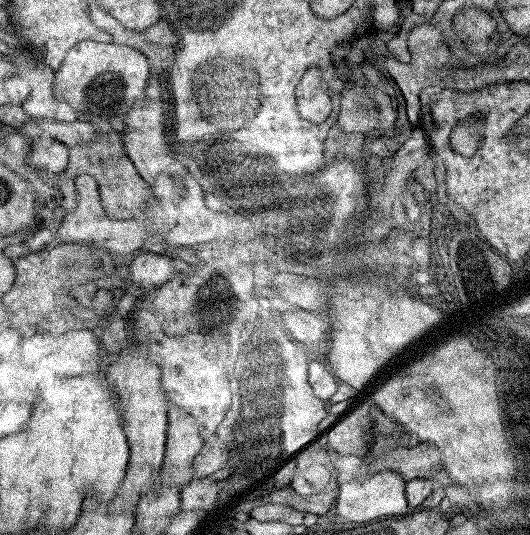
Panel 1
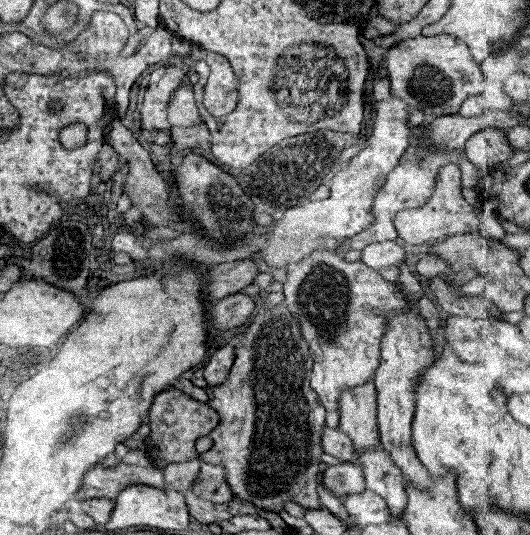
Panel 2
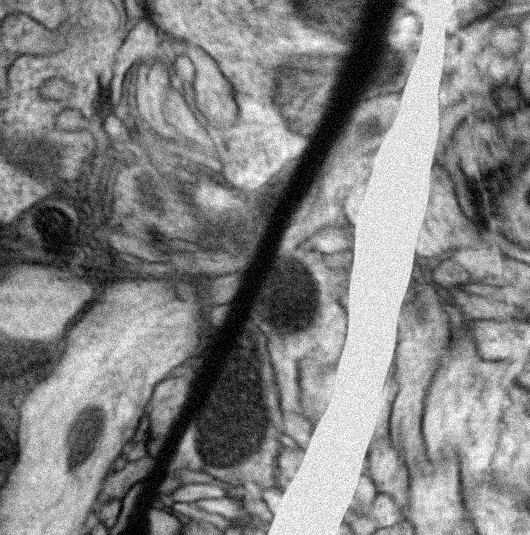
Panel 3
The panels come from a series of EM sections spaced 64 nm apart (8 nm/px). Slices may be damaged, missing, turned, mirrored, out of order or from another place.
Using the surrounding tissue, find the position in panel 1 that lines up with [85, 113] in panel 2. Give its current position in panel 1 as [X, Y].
[450, 121]

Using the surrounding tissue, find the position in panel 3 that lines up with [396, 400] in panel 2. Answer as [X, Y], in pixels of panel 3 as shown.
[410, 401]

